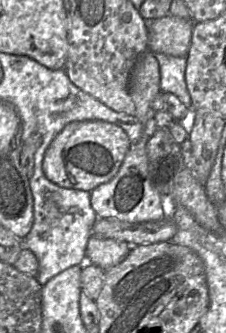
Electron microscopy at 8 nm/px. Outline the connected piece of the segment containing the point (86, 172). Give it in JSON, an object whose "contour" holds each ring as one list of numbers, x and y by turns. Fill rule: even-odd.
{"contour":[[102,120,75,121,66,125,49,145,43,171,61,187,91,192,116,176,131,145,127,133,117,124]]}

